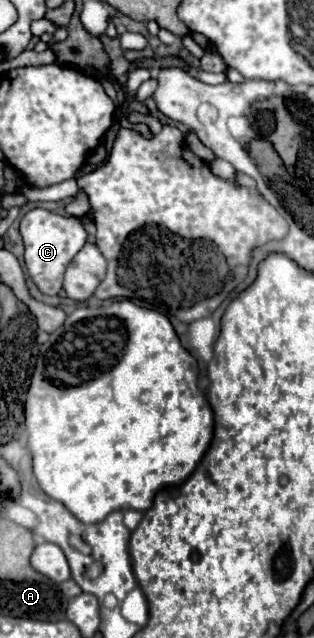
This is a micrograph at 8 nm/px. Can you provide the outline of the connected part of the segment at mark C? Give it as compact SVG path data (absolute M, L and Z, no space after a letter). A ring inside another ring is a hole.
M32 209L22 217L20 233L22 233L24 245L26 245L24 261L26 261L30 279L36 283L36 287L42 293L58 295L58 291L62 289L64 269L86 243L86 231L84 231L82 221L76 217L62 217L58 213L46 211L46 209Z

